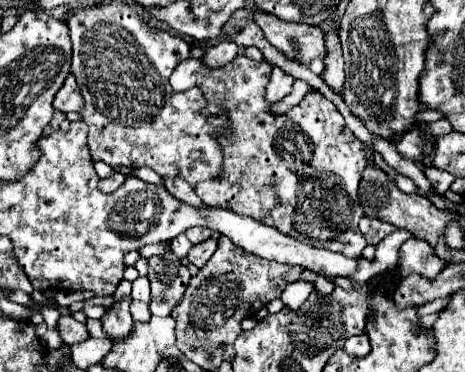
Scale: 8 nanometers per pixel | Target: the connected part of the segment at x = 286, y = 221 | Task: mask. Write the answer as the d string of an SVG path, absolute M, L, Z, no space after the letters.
M239 53L229 65L223 65L221 69L207 69L203 61L189 59L173 71L173 89L181 91L193 85L203 87L209 101L205 113L219 113L221 109L227 109L229 125L233 129L231 137L221 137L221 145L225 149L225 175L221 177L221 181L205 181L197 185L195 193L203 199L207 207L229 209L241 215L249 215L255 221L275 227L305 245L337 251L345 257L357 259L367 245L363 233L357 227L359 219L363 217L357 187L361 181L361 173L367 167L365 155L361 155L361 141L345 127L343 115L337 111L335 103L315 89L311 89L301 99L301 103L287 113L273 115L271 103L265 99L265 87L271 79L271 71L273 67L269 63L257 63L245 53Z

